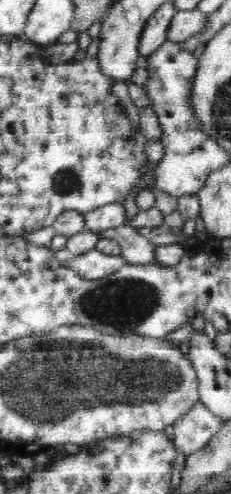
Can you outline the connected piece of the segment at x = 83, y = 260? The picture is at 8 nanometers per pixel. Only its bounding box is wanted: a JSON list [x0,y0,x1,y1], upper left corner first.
[69,247,125,279]

